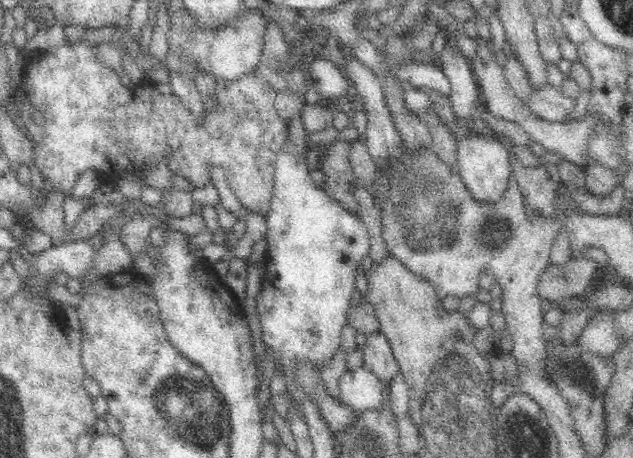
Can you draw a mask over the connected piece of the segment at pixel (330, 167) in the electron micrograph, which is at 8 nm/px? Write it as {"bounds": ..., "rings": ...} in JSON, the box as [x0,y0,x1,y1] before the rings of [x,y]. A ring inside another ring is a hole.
{"bounds":[320,140,358,213],"rings":[[[335,140],[332,143],[333,146],[326,155],[326,161],[320,169],[327,176],[328,189],[326,192],[330,197],[341,203],[346,210],[356,213],[358,204],[352,193],[348,191],[348,184],[357,182],[348,163],[352,142]]]}

